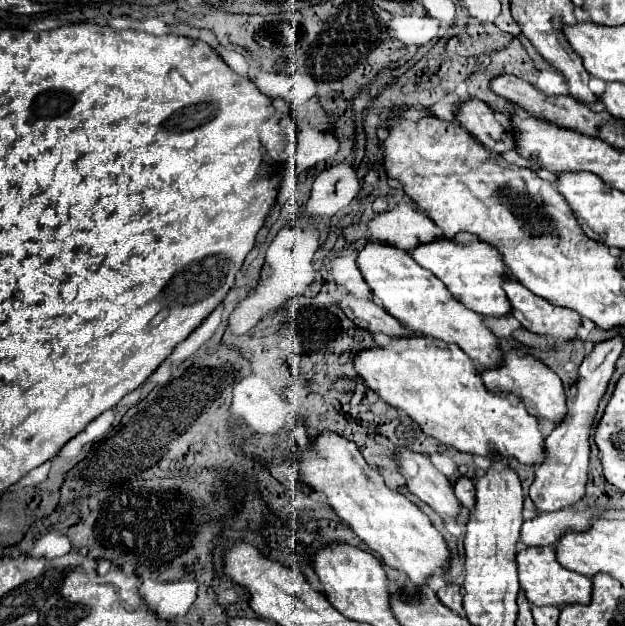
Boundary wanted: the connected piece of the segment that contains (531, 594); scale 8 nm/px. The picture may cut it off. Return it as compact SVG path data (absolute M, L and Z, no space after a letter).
M528 548L518 552L518 574L520 574L520 586L526 592L526 598L534 606L568 606L568 604L590 604L592 596L592 580L586 580L586 576L578 576L576 572L570 572L560 566L556 560L554 548Z

